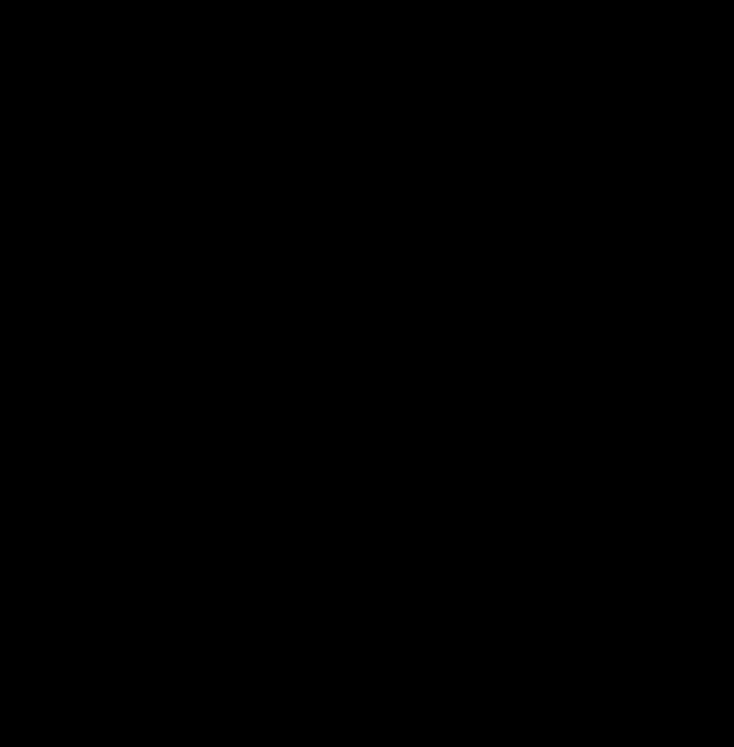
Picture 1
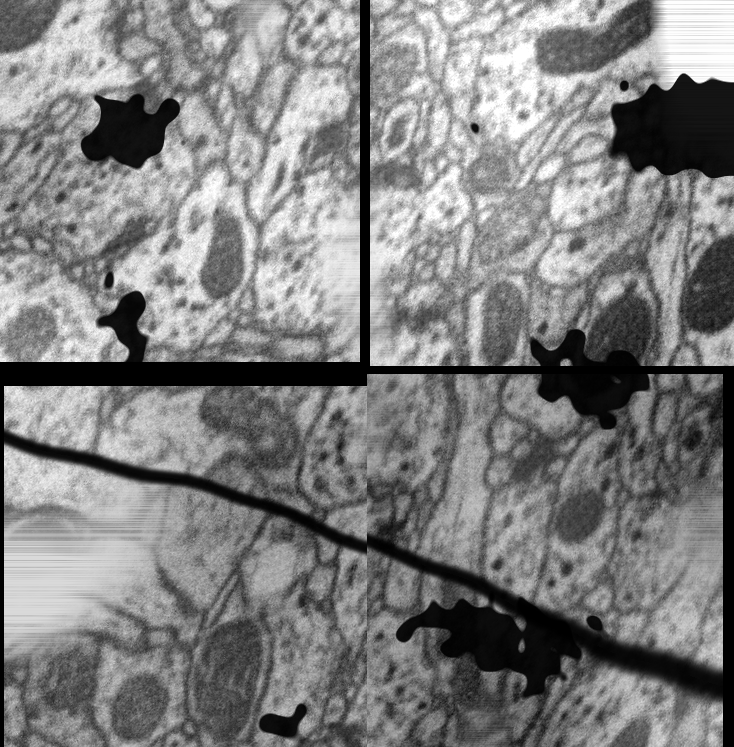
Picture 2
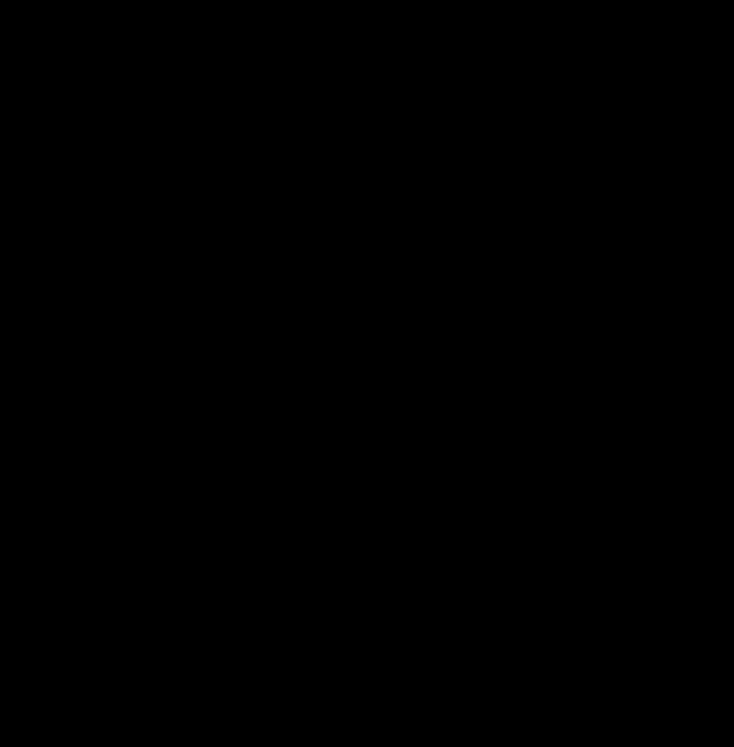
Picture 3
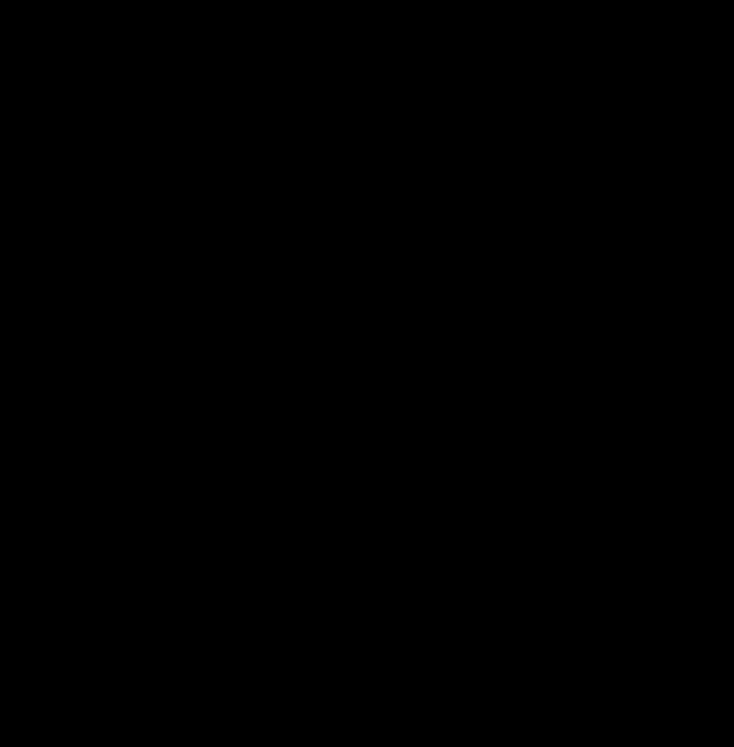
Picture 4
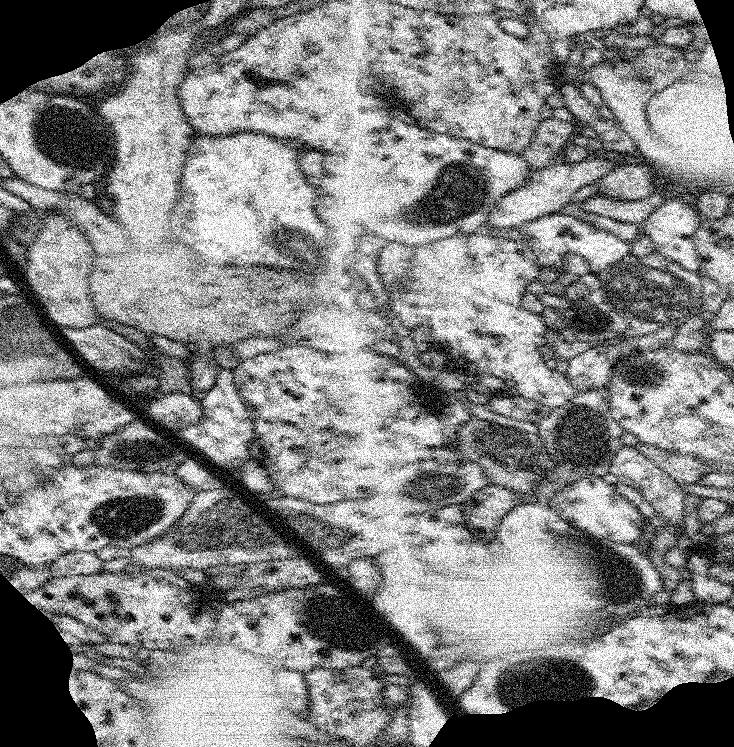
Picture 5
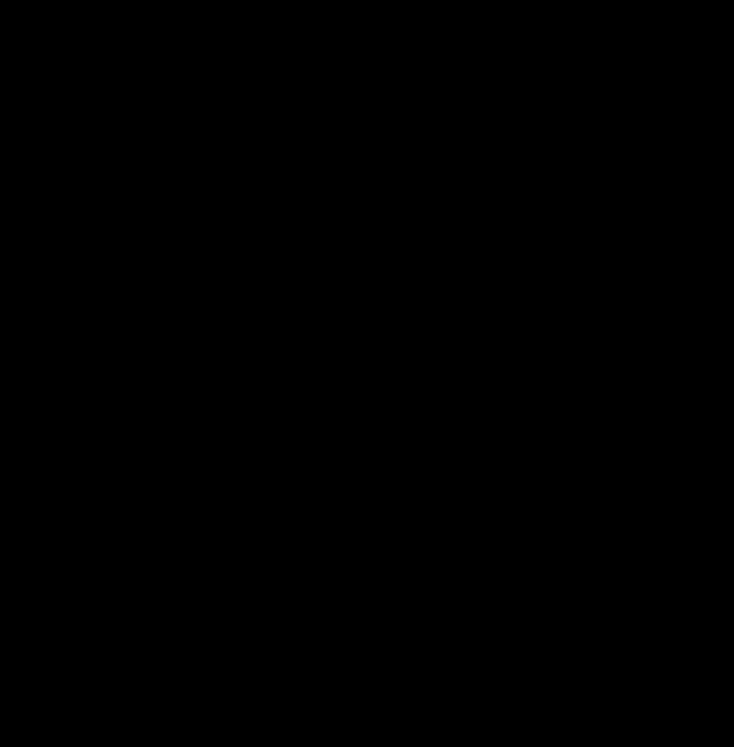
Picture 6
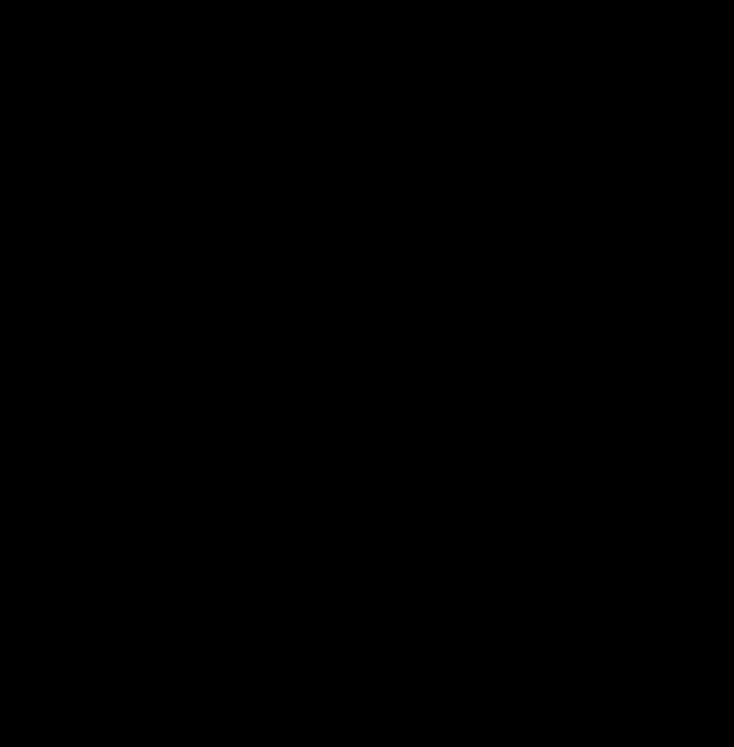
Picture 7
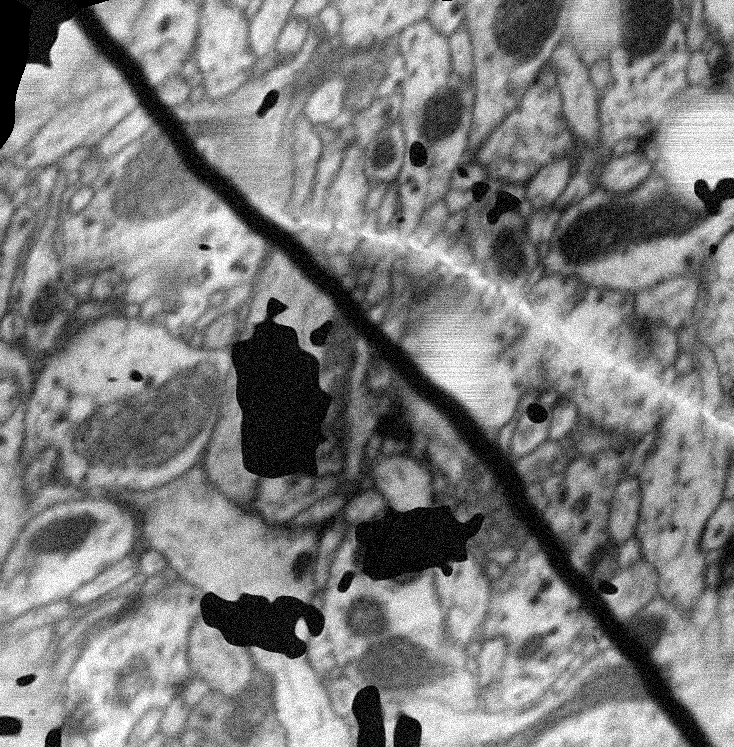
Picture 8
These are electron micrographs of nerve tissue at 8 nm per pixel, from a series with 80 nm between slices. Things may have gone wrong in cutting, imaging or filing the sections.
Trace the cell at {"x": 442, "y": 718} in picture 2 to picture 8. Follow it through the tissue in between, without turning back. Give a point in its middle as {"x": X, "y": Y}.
{"x": 490, "y": 659}

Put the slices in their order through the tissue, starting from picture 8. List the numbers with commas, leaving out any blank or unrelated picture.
8, 5, 2

